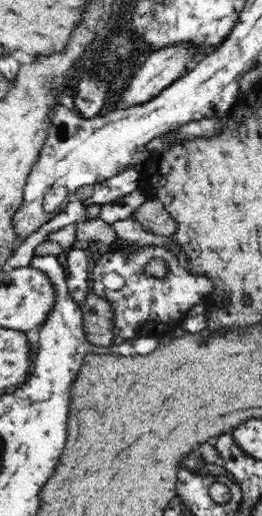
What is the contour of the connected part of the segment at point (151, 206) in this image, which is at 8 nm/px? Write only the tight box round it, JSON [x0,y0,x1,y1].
[133,199,177,237]

